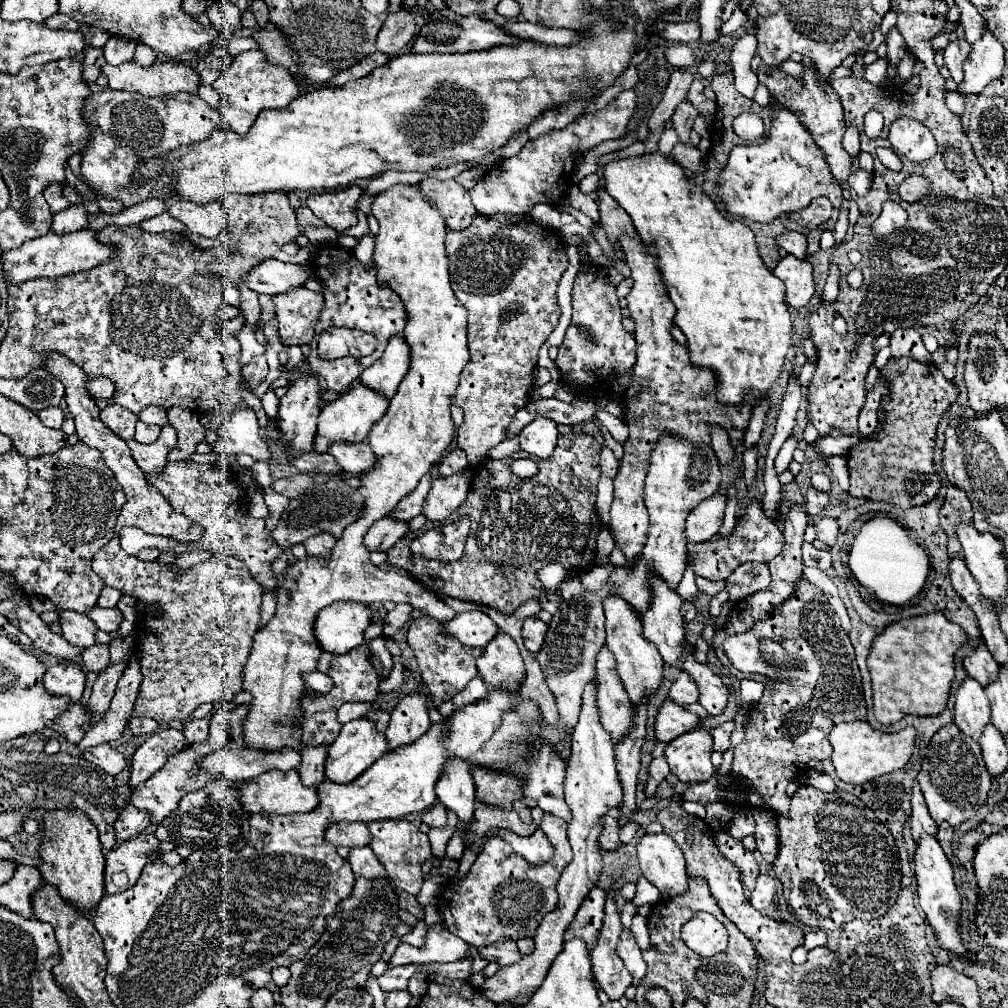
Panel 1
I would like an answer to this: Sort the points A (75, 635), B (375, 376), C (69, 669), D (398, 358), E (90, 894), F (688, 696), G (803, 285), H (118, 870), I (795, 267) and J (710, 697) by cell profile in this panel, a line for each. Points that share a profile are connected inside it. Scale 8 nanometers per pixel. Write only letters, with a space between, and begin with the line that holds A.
A
B D
C
E
F
G I
H
J

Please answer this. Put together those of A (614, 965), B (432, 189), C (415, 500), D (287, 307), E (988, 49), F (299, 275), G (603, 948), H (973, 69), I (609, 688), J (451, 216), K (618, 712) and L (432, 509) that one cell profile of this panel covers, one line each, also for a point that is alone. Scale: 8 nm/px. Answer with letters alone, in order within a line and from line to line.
A G
B J
C
D
E H
F
I K
L

